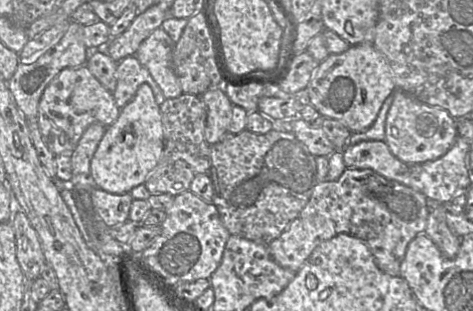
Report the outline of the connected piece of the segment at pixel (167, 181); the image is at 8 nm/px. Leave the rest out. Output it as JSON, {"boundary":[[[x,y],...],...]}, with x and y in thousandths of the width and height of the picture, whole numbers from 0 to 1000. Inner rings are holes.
{"boundary":[[[385,302],[336,338],[347,428],[342,502],[302,595],[319,624],[372,630],[400,611],[408,576],[446,540],[446,469],[433,450],[438,354],[425,309]]]}

